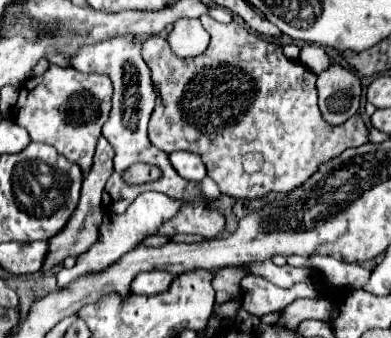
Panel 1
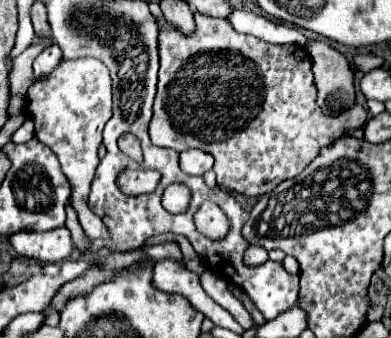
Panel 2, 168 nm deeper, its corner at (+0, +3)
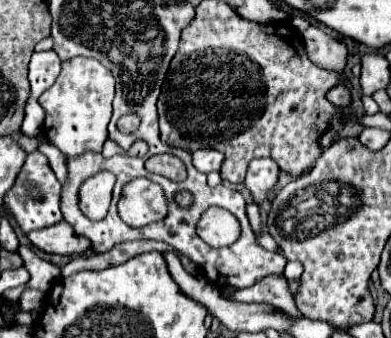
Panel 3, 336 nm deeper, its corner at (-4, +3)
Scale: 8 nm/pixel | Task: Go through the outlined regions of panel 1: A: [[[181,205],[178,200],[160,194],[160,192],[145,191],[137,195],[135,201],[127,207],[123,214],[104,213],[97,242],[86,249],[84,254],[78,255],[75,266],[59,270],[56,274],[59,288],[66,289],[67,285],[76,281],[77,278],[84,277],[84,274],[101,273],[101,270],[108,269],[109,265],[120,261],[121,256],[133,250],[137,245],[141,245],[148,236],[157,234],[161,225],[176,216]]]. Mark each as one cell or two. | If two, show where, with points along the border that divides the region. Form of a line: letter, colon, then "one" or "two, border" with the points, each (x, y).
A: one

